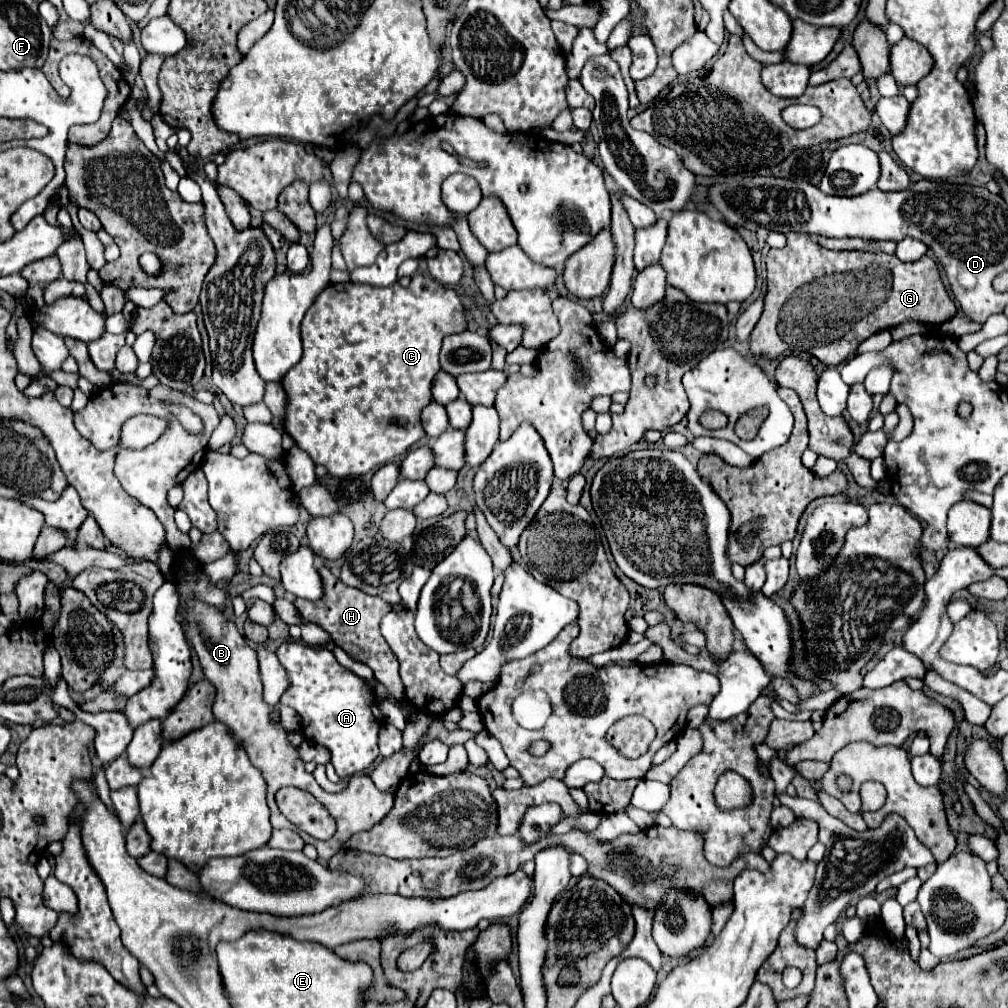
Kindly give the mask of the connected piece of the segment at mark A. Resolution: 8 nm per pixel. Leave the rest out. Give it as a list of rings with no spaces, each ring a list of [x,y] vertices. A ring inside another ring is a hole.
[[[286,641],[278,647],[276,655],[290,677],[290,687],[280,697],[280,705],[298,711],[302,717],[302,735],[330,751],[330,761],[342,779],[368,769],[380,755],[378,731],[384,721],[374,691],[352,671],[344,669],[336,661],[332,649]]]

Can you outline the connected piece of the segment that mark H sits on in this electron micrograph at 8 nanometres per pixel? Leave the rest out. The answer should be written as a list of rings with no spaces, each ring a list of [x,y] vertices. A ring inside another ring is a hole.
[[[320,567],[318,573],[322,577],[324,595],[318,601],[296,599],[294,605],[296,605],[298,613],[306,621],[312,621],[312,623],[320,625],[324,631],[328,631],[332,635],[332,641],[338,647],[342,647],[348,655],[352,655],[356,661],[362,661],[368,667],[372,667],[376,681],[382,683],[394,699],[402,701],[404,699],[404,685],[402,685],[400,675],[398,675],[398,659],[394,657],[392,649],[388,647],[388,643],[384,641],[384,637],[380,635],[380,629],[378,629],[380,619],[392,609],[392,605],[382,601],[380,597],[370,597],[370,595],[362,593],[360,589],[342,585],[342,581],[336,579],[328,571],[328,567]]]

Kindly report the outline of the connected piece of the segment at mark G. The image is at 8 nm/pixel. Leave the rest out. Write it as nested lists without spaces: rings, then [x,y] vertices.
[[[788,233],[786,237],[788,243],[784,249],[770,249],[766,255],[768,293],[764,297],[764,311],[750,335],[750,351],[760,359],[776,359],[778,355],[792,351],[812,351],[812,355],[824,361],[824,365],[838,367],[848,359],[848,355],[856,353],[864,339],[876,331],[896,327],[910,319],[940,325],[956,313],[956,305],[950,299],[940,279],[940,271],[930,257],[922,257],[914,263],[902,263],[896,255],[886,253],[822,249],[798,233]]]

